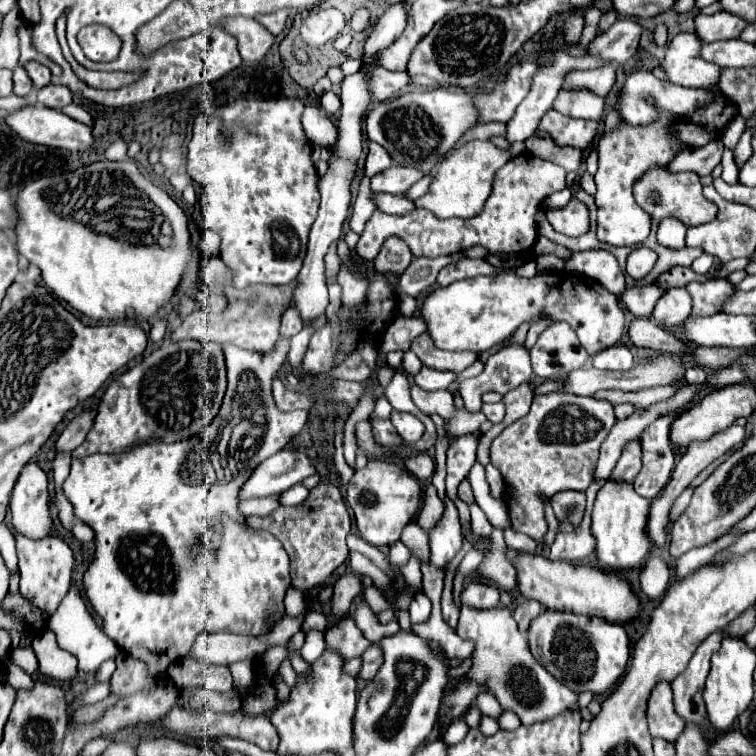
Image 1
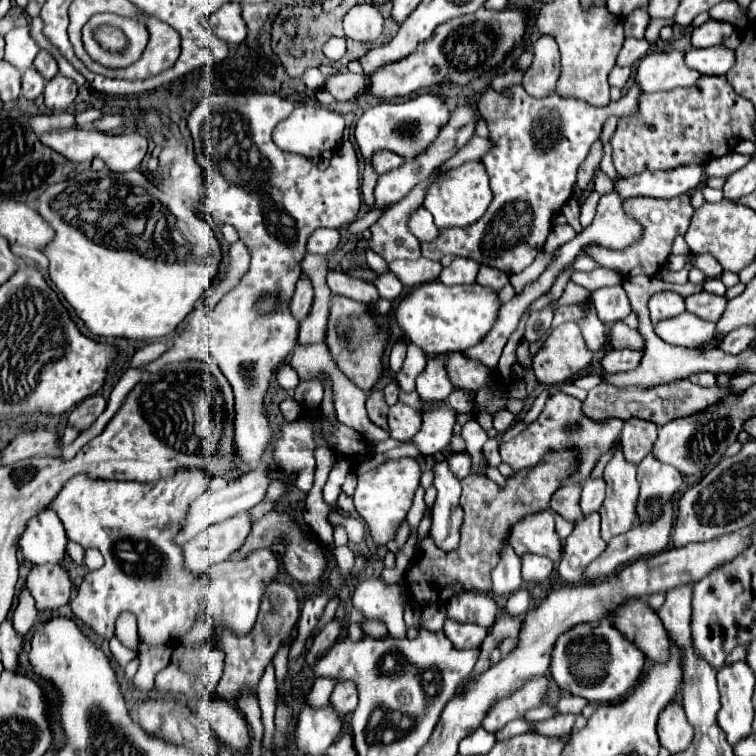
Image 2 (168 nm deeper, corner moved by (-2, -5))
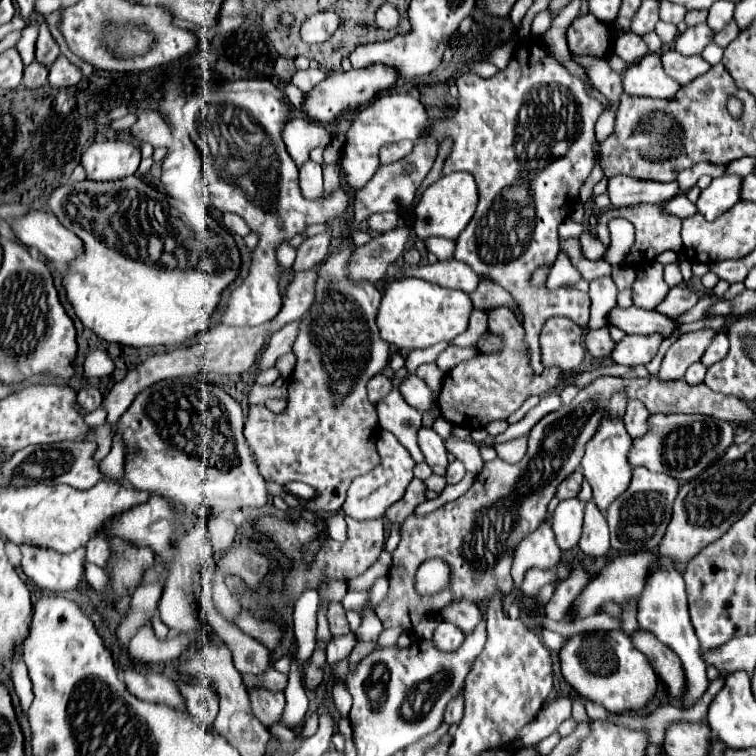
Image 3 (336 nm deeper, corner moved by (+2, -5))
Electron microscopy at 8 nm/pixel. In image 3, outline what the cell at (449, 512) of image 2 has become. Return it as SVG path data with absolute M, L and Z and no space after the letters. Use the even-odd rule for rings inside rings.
M425 427L419 429L417 439L419 439L419 447L425 455L425 463L433 469L435 475L445 477L449 461L447 461L447 451L443 445L443 439L433 429L425 429Z

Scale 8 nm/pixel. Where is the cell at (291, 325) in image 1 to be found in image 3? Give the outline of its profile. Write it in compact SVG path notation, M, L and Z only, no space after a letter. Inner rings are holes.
M329 223L325 227L327 227L325 233L309 237L307 241L303 241L299 245L297 259L295 259L295 265L293 265L295 271L309 271L315 265L323 263L323 257L327 257L327 253L329 253L329 239L331 239Z

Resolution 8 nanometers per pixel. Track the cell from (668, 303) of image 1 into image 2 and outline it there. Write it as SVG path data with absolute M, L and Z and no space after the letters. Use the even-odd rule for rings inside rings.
M659 291L649 299L649 311L653 323L667 317L677 317L679 313L685 311L683 297L675 291Z

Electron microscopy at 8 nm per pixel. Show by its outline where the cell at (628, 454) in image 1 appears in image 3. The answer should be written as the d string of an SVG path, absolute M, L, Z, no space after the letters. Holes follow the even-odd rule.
M639 401L627 403L627 413L623 417L623 423L631 439L643 437L643 433L647 433L647 417L649 417L649 411Z

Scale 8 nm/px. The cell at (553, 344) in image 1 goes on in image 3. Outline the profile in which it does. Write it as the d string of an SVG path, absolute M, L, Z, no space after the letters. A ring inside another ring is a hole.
M551 317L541 331L541 363L543 367L557 367L565 373L575 371L585 359L583 329L567 317Z

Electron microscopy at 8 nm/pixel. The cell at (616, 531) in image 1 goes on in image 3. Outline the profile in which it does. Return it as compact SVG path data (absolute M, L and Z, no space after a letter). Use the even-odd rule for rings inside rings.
M605 415L599 431L587 443L587 451L581 461L583 475L589 481L589 485L593 487L593 501L595 501L595 505L599 505L599 509L603 513L607 513L607 505L611 505L611 501L615 501L615 497L619 497L619 493L623 493L627 489L627 485L631 483L633 467L627 465L629 451L631 451L631 439L623 427L623 421L613 421L613 419L609 419L609 415Z

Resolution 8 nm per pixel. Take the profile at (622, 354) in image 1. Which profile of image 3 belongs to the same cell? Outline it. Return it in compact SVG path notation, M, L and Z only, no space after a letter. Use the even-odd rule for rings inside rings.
M625 335L617 343L617 347L613 349L611 359L619 365L625 365L625 367L647 365L655 357L661 341L663 341L663 337L659 337L659 335L647 335L647 337L643 337L643 335Z

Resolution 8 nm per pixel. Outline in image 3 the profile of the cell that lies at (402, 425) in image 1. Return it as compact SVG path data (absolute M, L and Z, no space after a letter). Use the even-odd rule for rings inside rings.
M393 389L383 401L379 401L377 417L379 425L385 431L391 431L409 449L413 457L421 457L419 445L415 441L415 433L421 425L421 413L417 409L411 409L411 405L403 401L397 389Z

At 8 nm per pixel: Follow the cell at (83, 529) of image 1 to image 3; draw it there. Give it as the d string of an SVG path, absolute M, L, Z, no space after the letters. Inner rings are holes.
M91 539L87 543L87 561L89 563L95 563L99 567L105 567L107 561L109 561L109 555L111 555L111 549L105 541L99 541L99 539Z

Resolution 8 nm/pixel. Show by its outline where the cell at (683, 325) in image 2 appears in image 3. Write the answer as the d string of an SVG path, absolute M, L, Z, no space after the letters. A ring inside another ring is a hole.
M629 307L629 309L613 309L609 315L609 323L623 329L627 335L647 335L647 333L659 333L665 339L671 337L677 331L677 321L657 313L657 311L647 311L639 307Z

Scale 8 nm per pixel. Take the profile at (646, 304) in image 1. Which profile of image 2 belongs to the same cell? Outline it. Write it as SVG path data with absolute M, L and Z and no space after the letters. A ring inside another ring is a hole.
M601 287L593 291L591 303L597 311L597 317L605 325L613 325L615 321L625 319L631 313L631 305L623 287Z

